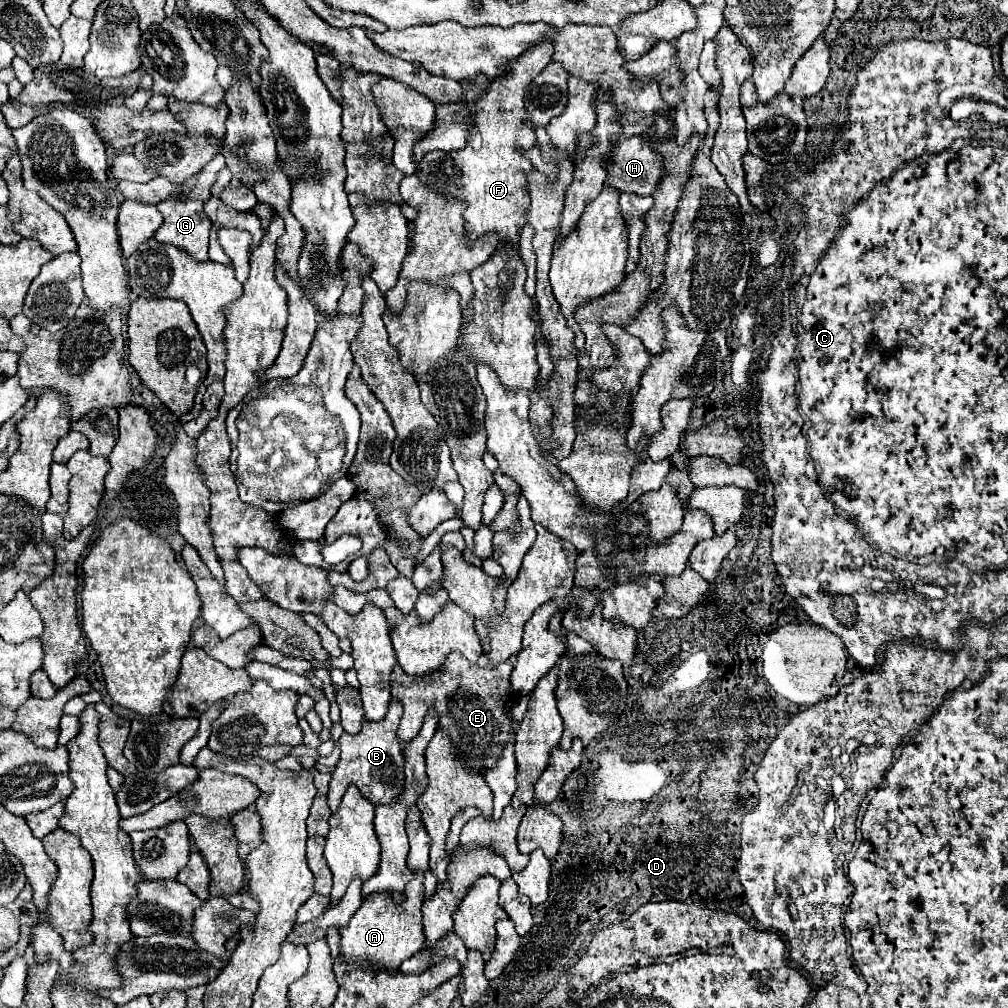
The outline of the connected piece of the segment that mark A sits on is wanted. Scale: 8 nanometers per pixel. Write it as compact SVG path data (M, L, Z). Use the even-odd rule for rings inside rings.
M416 874L412 882L406 886L406 902L402 906L394 904L390 894L376 892L368 898L364 898L358 912L350 918L348 926L340 930L340 960L346 964L356 966L368 966L376 970L396 972L404 960L414 956L418 950L422 950L424 944L424 932L422 932L422 886L424 876Z

